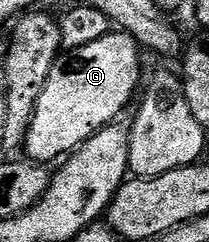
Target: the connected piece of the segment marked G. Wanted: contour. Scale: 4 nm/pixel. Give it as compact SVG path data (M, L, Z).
M111 31L103 35L103 39L95 39L95 43L87 43L87 47L62 52L51 67L51 75L43 87L43 95L39 95L29 134L23 142L24 156L30 161L50 163L49 161L63 156L64 153L72 154L80 149L86 139L95 136L104 125L114 124L120 118L117 116L128 107L129 100L138 96L139 86L142 84L141 56L143 50L136 39L130 33L120 31Z

